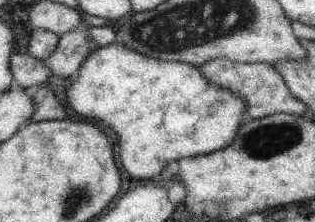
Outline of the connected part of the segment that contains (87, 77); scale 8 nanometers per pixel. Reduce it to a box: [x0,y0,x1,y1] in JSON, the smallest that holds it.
[64,42,245,179]

